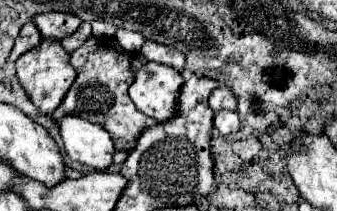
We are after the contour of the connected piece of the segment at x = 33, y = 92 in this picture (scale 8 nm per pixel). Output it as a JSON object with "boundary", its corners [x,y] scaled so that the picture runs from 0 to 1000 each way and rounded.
{"boundary":[[[128,185],[110,223],[86,232],[80,251],[68,251],[50,280],[50,374],[68,403],[68,422],[86,450],[86,469],[98,479],[98,498],[128,545],[151,545],[169,517],[169,498],[181,498],[193,441],[217,403],[217,384],[223,384],[223,327],[211,318],[205,261],[175,213],[175,194]]]}

